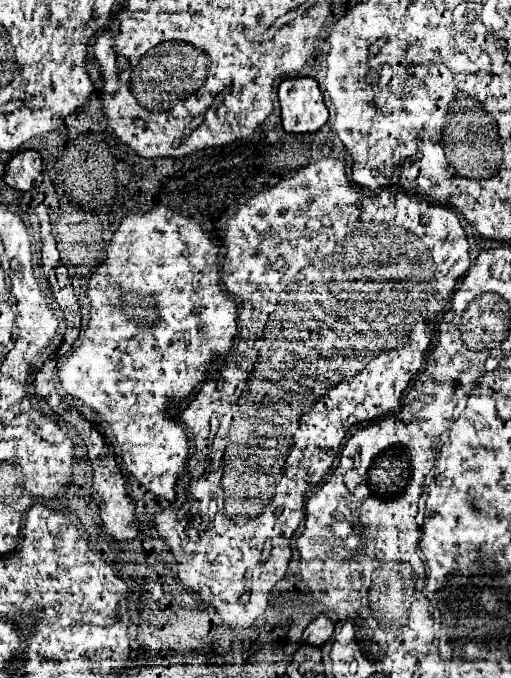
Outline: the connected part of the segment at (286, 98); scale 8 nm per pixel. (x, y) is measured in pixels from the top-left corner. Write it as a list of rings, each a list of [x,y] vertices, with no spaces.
[[[289,78],[279,84],[281,120],[287,132],[317,132],[329,118],[319,84],[305,78]]]

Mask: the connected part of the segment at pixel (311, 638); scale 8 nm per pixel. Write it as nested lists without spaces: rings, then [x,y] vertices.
[[[327,616],[315,618],[303,632],[303,644],[313,644],[313,646],[323,646],[333,634],[333,622]]]

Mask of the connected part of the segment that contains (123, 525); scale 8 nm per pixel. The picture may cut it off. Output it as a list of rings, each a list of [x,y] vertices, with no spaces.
[[[105,454],[105,458],[101,460],[95,460],[92,466],[93,470],[93,485],[91,490],[91,498],[93,502],[99,506],[99,516],[103,520],[103,528],[109,536],[113,536],[115,540],[119,542],[127,542],[127,540],[133,540],[137,536],[137,530],[139,530],[139,522],[135,518],[135,506],[133,502],[127,498],[127,490],[125,490],[125,480],[121,474],[117,462],[115,461],[114,454]]]

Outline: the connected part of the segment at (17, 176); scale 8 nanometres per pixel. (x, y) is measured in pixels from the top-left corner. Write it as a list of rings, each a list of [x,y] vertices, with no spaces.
[[[25,150],[11,158],[5,168],[5,182],[21,192],[33,190],[43,182],[43,168],[41,156],[35,150]]]

